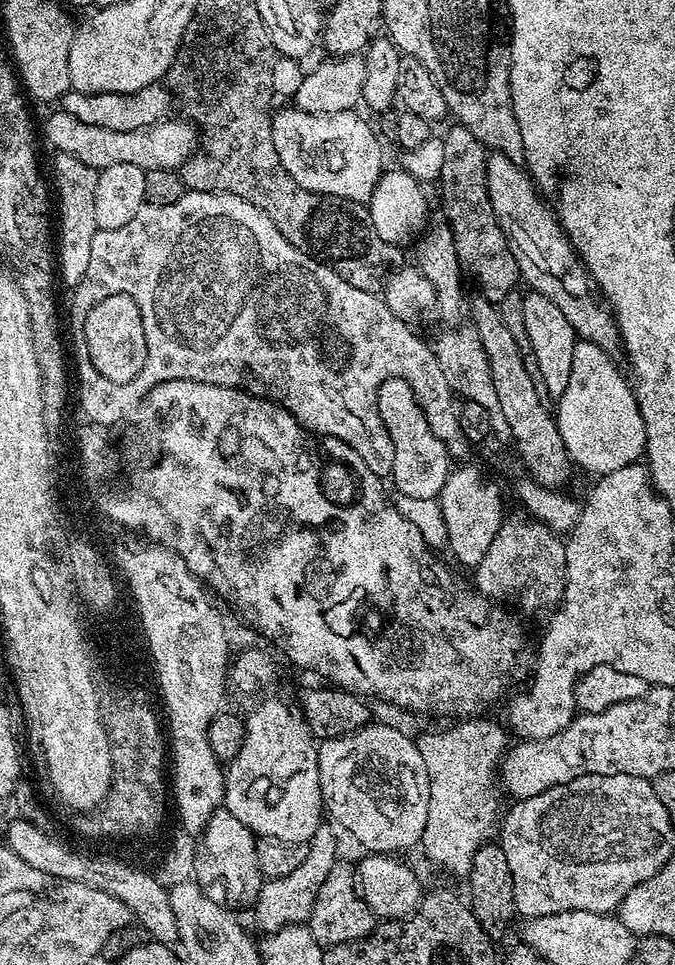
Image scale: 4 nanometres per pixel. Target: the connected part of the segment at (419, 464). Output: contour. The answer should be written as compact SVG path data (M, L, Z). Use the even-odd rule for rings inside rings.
M387 376L376 392L376 405L387 410L383 413L383 418L388 437L392 439L390 472L392 468L392 480L396 483L397 490L412 500L435 501L438 482L442 482L446 471L444 452L440 449L442 441L439 434L430 428L430 422L426 422L426 414L417 404L410 382L401 376Z

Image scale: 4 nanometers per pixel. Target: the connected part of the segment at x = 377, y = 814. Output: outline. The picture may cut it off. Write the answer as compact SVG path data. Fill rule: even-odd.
M368 722L344 736L325 739L318 748L320 789L327 815L332 815L358 843L372 854L396 854L399 848L419 845L430 806L430 782L420 745L400 728Z

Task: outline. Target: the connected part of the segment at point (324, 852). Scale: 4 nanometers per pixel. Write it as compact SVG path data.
M321 826L312 833L307 848L294 870L290 870L290 874L268 878L261 883L260 893L256 895L250 908L252 920L261 928L261 933L267 934L287 924L307 921L316 892L322 886L326 874L338 862L336 836L327 826Z

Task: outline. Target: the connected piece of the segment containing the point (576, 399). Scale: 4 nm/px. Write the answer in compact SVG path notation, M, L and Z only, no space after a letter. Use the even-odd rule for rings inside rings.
M588 334L581 339L578 354L574 358L574 374L570 374L566 386L558 389L554 403L558 422L562 422L562 434L566 434L570 450L579 458L585 469L601 472L610 466L631 464L641 455L644 447L644 422L636 398L620 374L617 361L614 356L612 360L607 346L596 336L599 335Z

